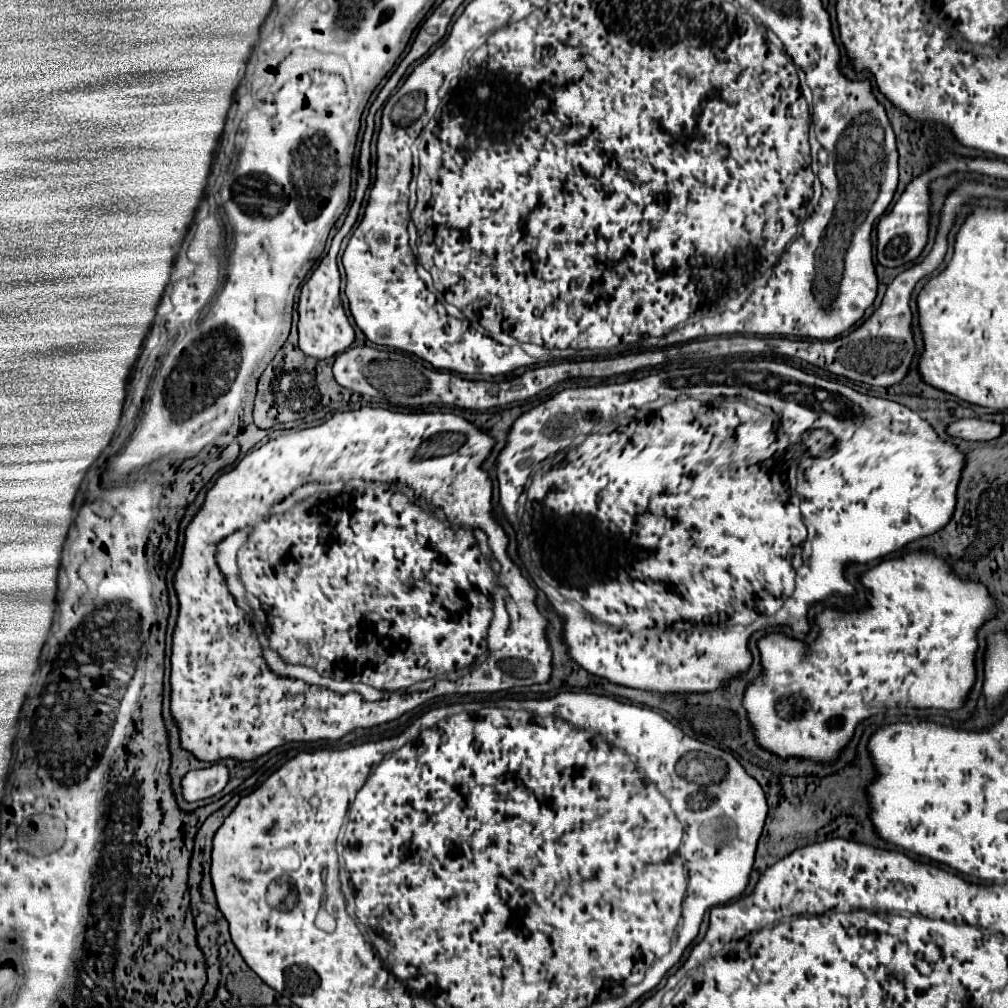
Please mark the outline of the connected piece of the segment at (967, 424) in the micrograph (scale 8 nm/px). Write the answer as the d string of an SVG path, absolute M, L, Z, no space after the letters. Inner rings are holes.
M957 420L953 422L947 432L951 436L959 436L963 440L995 440L997 436L1001 436L1001 432L1005 432L1003 424L997 422L987 422L987 420Z

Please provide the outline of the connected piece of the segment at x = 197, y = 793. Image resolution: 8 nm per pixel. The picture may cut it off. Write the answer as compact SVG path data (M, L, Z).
M221 762L209 764L199 770L191 770L183 776L183 796L189 802L203 800L219 794L229 782L229 768Z

